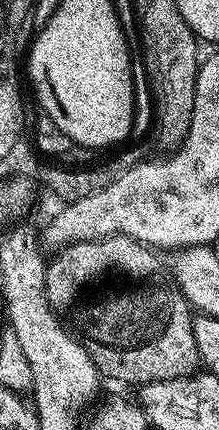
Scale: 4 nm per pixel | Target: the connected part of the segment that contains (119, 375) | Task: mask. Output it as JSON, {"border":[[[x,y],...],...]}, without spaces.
{"border":[[[104,235],[100,239],[84,239],[79,243],[71,243],[70,246],[61,248],[55,255],[58,256],[54,260],[51,258],[46,264],[46,300],[50,302],[50,308],[58,314],[66,330],[78,340],[78,343],[88,353],[88,357],[92,357],[99,376],[106,378],[107,375],[108,378],[119,379],[122,383],[141,385],[152,381],[175,379],[180,375],[189,375],[199,366],[196,341],[192,337],[192,325],[194,324],[192,308],[182,292],[172,282],[167,268],[165,271],[161,261],[154,256],[157,254],[146,244],[136,241],[131,235]]]}

